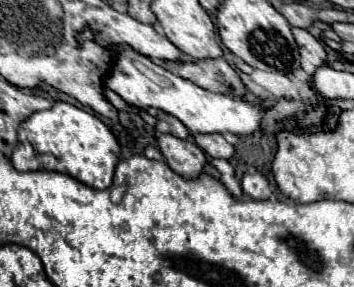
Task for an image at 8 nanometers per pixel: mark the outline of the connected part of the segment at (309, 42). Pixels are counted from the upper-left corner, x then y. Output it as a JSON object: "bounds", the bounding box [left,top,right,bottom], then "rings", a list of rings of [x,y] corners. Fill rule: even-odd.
{"bounds":[293,27,325,75],"rings":[[[293,27],[293,37],[299,45],[299,53],[301,53],[301,67],[313,75],[317,67],[325,65],[325,47],[319,39],[315,39],[309,31]]]}

